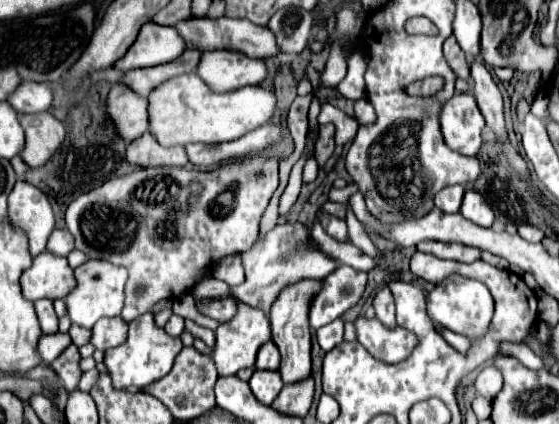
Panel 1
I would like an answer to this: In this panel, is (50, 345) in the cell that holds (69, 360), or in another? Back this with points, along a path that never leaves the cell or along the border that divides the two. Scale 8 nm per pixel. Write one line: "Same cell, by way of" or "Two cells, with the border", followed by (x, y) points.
Two cells, with the border (50, 365), (51, 362), (54, 362), (57, 358), (59, 358), (59, 356), (72, 343)

